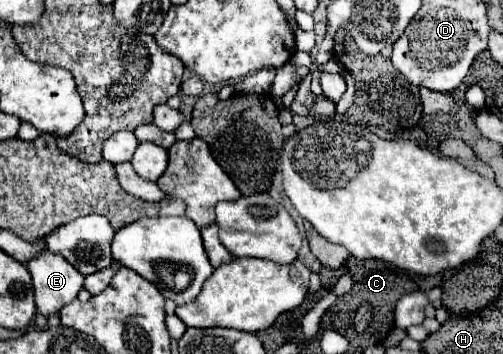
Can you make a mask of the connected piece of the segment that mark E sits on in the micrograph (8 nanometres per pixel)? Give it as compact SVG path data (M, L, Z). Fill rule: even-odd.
M47 248L25 266L33 278L37 310L45 316L57 314L65 304L73 302L83 288L85 278L65 258Z

